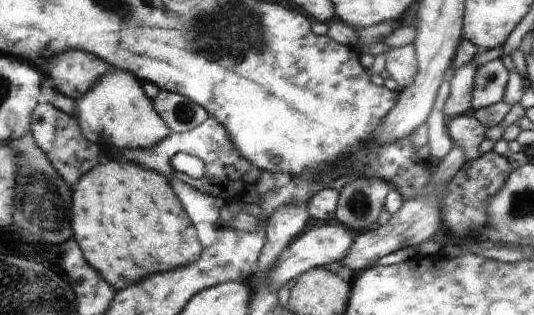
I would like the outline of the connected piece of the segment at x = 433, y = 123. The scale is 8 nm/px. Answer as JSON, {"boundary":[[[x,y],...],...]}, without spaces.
{"boundary":[[[443,82],[438,89],[435,103],[426,119],[428,125],[429,153],[433,157],[442,160],[454,146],[447,129],[448,119],[444,116],[442,109],[450,94],[450,82]]]}

